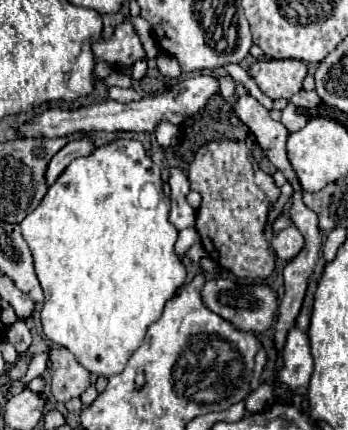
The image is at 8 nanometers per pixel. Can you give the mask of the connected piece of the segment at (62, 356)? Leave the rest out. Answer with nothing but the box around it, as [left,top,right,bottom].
[50,347,90,403]

